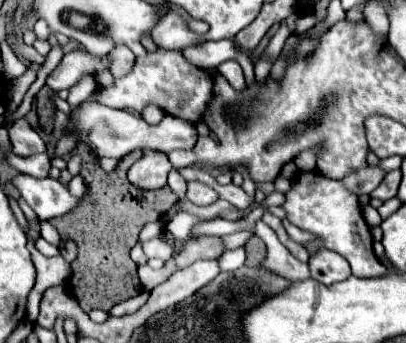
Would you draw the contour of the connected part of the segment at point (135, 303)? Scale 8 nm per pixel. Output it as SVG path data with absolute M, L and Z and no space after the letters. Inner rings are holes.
M142 291L140 295L136 295L136 297L132 297L132 299L128 299L128 301L124 301L122 305L118 305L116 309L112 309L110 311L110 315L114 315L114 317L122 317L122 315L130 315L130 313L136 313L146 301L148 301L148 291Z

